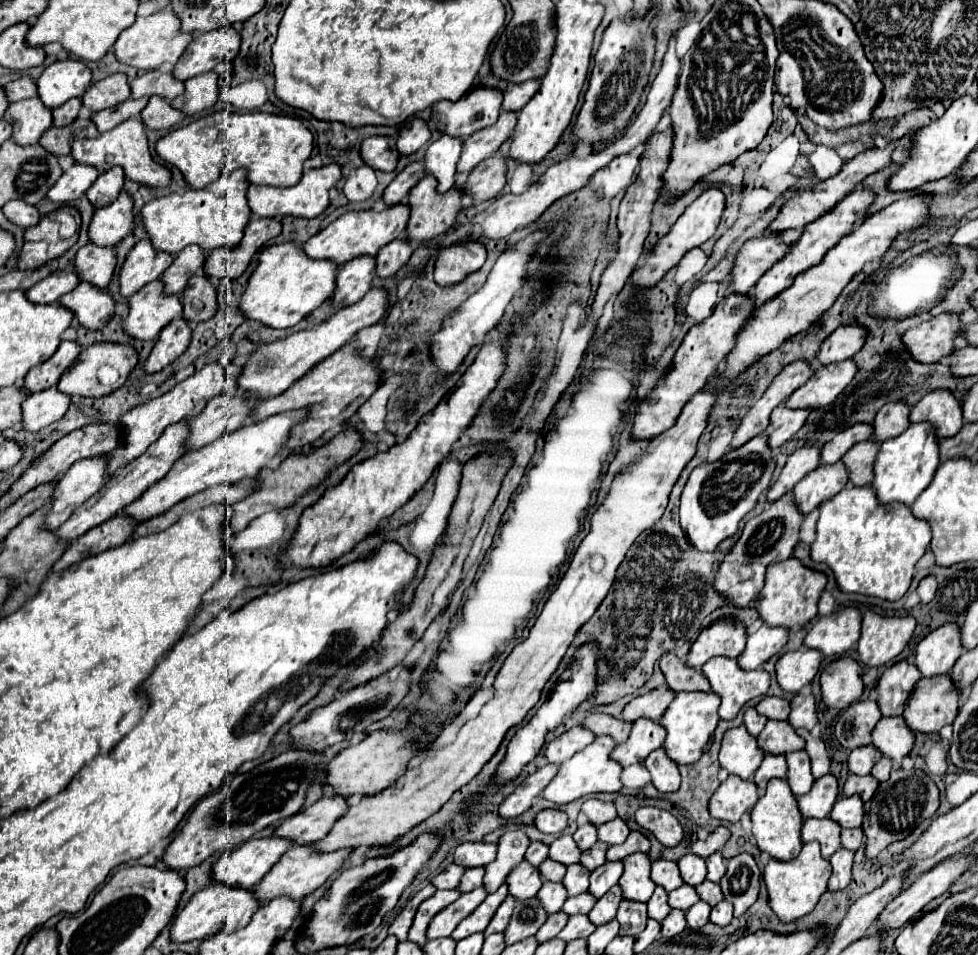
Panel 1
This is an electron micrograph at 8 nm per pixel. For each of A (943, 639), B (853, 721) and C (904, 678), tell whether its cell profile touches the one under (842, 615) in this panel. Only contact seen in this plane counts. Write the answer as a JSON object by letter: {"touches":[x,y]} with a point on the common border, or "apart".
{"A":"apart","B":"apart","C":"apart"}

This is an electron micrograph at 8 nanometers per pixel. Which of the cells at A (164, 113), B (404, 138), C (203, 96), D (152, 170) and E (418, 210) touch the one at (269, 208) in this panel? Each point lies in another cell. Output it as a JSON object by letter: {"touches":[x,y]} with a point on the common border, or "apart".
{"A":"apart","B":"apart","C":"apart","D":"apart","E":"apart"}

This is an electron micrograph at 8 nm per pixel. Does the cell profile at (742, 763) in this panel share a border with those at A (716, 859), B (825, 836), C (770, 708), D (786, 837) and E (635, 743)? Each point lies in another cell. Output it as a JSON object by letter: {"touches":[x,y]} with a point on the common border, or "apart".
{"A":"apart","B":"apart","C":"apart","D":"apart","E":"apart"}

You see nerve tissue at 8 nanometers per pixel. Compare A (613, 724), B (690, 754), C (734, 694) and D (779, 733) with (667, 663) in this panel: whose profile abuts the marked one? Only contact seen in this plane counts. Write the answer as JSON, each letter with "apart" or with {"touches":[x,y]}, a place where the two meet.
{"A":"apart","B":{"touches":[692,691]},"C":{"touches":[705,679]},"D":"apart"}

